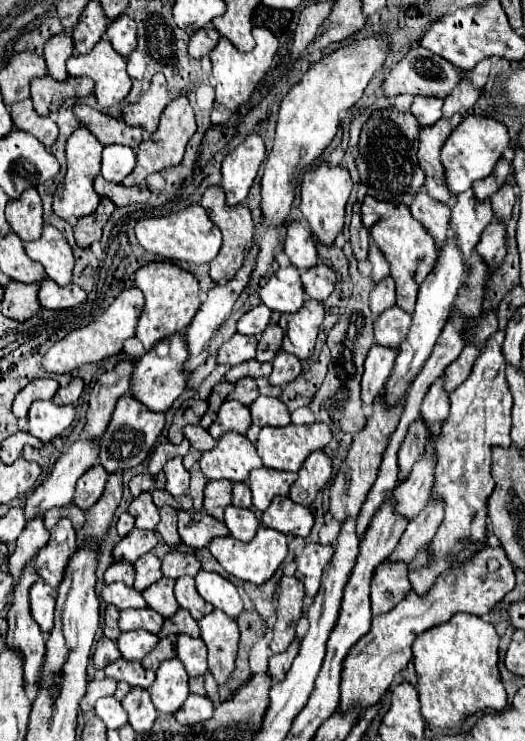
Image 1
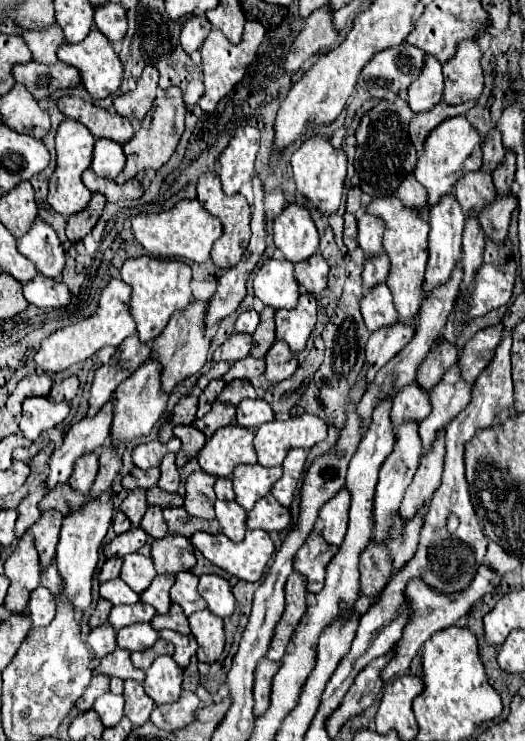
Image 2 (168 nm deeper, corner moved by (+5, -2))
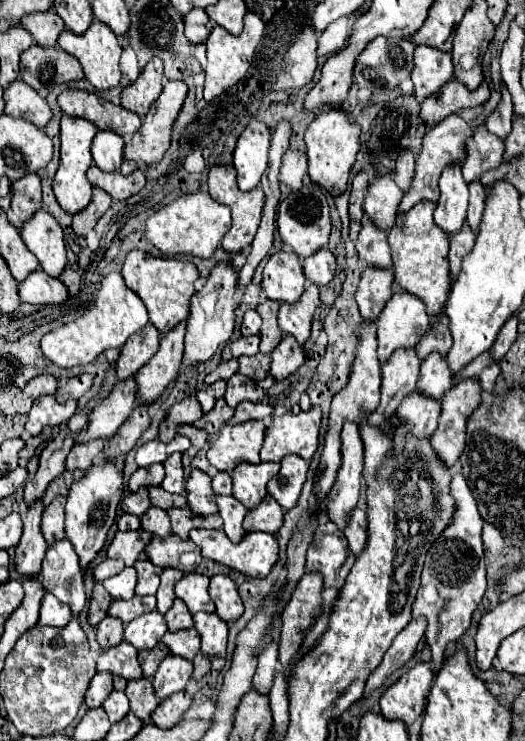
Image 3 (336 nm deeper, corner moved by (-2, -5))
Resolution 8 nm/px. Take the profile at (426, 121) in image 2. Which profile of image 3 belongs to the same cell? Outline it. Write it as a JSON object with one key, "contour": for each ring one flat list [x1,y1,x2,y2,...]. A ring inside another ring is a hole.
{"contour":[[451,80,447,82,439,94,427,98,421,104,419,118,427,128,435,126,437,122,445,120,449,114,457,114,463,108,473,108,489,100,489,88,483,82,475,92,469,92,461,82]]}

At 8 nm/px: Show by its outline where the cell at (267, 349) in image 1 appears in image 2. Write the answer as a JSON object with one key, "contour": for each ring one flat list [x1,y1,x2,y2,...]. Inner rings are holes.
{"contour":[[264,307,260,311,260,325,252,337,254,337,254,347,252,347,250,355,264,357,268,347,272,347,272,343,276,341,276,337,274,337,274,309,272,307]]}

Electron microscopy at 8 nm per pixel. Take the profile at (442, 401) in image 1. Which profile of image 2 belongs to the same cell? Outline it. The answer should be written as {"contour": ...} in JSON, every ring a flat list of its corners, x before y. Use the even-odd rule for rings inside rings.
{"contour":[[442,335,434,341,430,353,426,355,426,359,420,363,418,367,418,375,416,381,424,387,424,389,432,389,444,375,444,371,448,367,452,367,458,361,458,351,452,343,448,343]]}

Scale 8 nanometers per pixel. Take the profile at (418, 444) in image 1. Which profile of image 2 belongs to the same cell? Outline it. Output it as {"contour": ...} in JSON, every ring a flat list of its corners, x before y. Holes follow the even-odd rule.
{"contour":[[416,381,402,387,396,393,394,405,392,405,394,431,400,427,400,423,404,423,408,419,422,421,424,417,428,417,430,411,432,411,432,407,430,407,430,393,428,391,424,391]]}

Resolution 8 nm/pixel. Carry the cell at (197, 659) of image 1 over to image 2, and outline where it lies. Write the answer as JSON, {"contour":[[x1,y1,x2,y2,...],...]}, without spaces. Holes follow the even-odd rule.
{"contour":[[162,629,160,637,174,645,174,655,172,657,180,667,186,667,190,663,190,657,198,649,198,643,196,643,194,635,182,635,182,633,176,633,176,631,170,631,170,629]]}

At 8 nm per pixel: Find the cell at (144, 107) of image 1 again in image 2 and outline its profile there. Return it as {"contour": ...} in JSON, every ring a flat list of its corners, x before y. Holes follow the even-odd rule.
{"contour":[[146,65,142,75,136,81,136,89,114,99,114,107,122,117,144,119,144,115,152,109,158,91,158,71,152,65]]}

